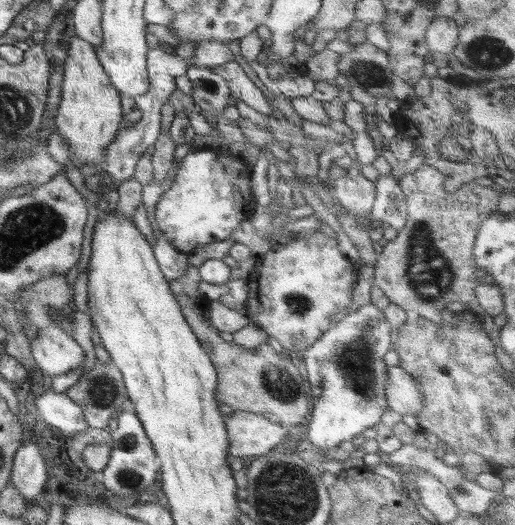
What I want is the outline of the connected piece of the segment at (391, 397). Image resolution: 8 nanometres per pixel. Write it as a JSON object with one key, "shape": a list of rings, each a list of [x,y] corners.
{"shape":[[[400,366],[388,368],[390,380],[386,386],[386,400],[390,410],[401,415],[415,415],[424,408],[424,396],[414,378],[404,374]]]}

